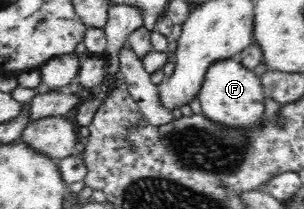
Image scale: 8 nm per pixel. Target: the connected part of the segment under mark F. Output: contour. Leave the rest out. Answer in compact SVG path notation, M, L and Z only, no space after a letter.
M233 57L215 61L206 71L206 77L197 93L203 115L219 124L237 128L254 126L265 117L266 95L260 76L253 70L244 67L240 60Z

